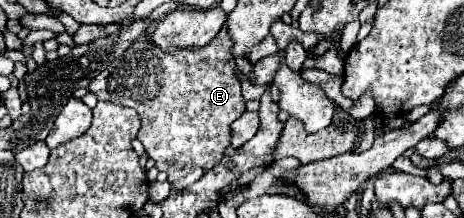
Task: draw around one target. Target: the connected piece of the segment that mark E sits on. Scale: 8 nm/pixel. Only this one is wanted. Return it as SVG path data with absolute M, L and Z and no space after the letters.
M222 27L222 31L206 47L162 51L152 41L136 39L132 47L126 49L126 55L114 59L104 71L90 79L88 89L98 99L128 105L140 113L142 129L138 133L138 139L146 147L148 157L156 161L158 171L168 173L168 183L172 185L172 189L186 189L224 157L224 149L230 145L230 125L246 111L240 77L236 75L230 47L232 41L226 33L226 27Z

